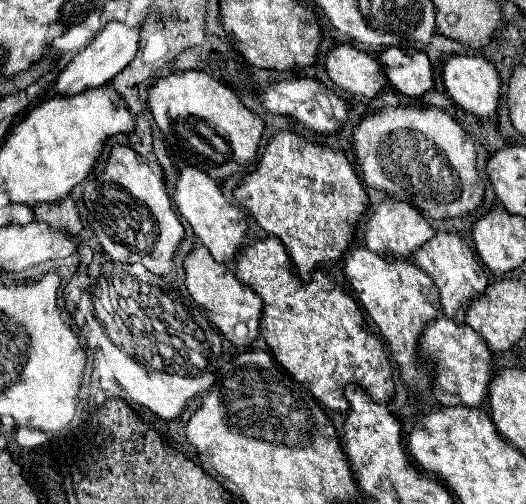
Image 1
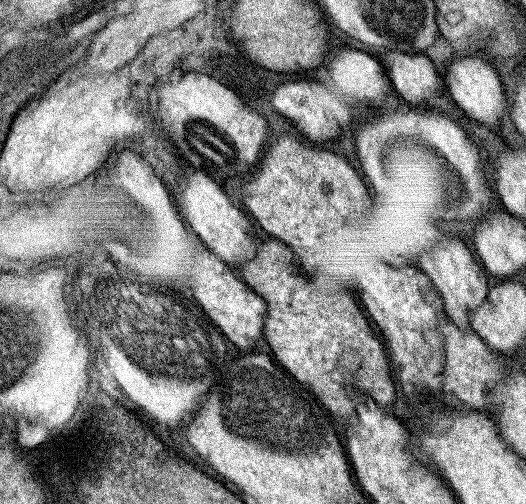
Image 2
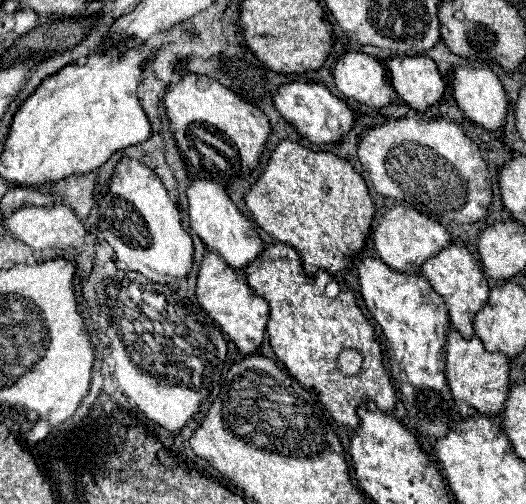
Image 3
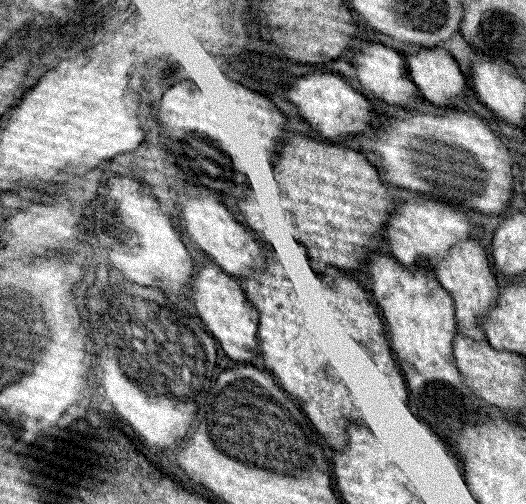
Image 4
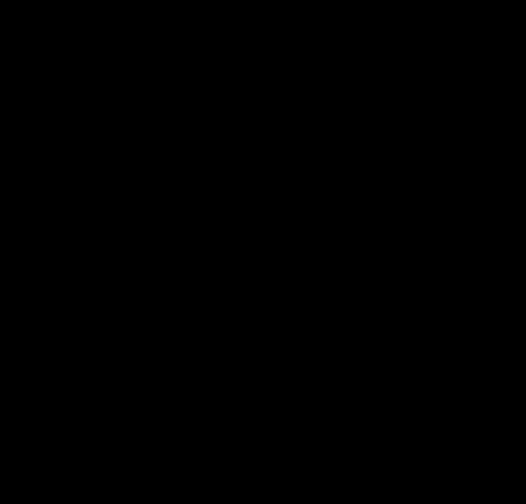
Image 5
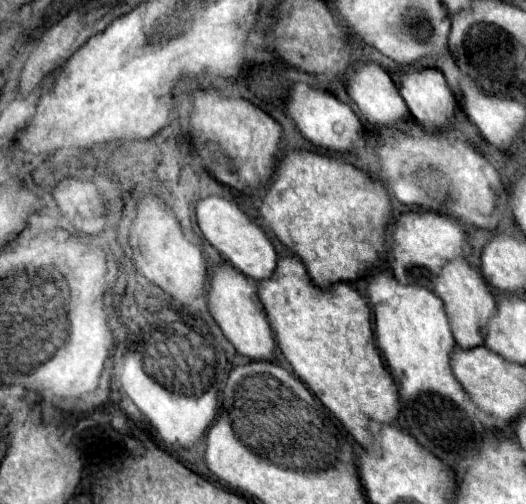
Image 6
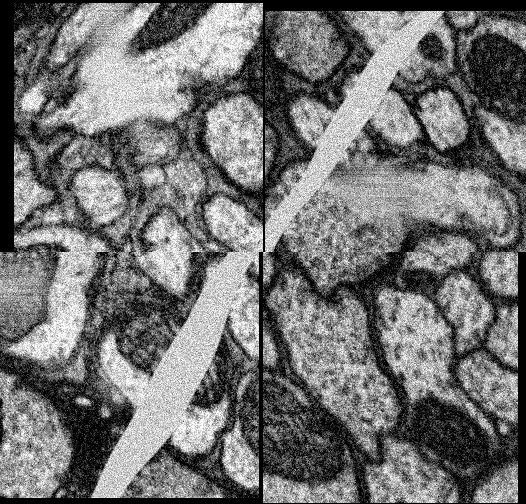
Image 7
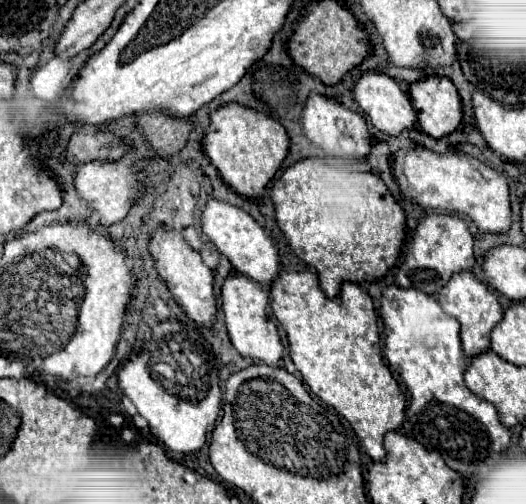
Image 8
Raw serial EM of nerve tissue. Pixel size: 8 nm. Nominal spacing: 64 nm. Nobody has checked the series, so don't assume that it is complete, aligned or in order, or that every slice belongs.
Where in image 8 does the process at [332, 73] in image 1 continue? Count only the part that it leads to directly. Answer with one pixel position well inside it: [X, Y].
[381, 98]

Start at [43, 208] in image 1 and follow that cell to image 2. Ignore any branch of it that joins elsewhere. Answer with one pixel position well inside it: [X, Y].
[70, 204]

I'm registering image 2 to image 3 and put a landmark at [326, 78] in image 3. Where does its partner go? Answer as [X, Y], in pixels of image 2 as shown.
[326, 78]

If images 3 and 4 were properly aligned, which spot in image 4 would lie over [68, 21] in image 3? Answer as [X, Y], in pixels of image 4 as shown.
[47, 35]

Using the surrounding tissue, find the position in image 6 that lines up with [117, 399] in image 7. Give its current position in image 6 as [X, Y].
[137, 417]

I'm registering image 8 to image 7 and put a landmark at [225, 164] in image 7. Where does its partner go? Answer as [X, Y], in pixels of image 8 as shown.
[219, 167]

